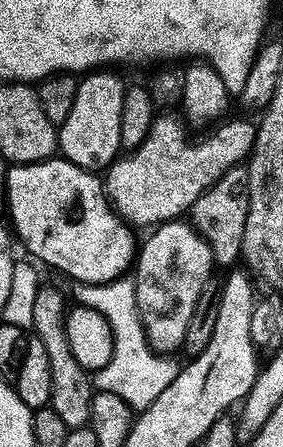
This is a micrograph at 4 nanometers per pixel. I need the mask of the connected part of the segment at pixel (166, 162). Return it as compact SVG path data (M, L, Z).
M155 117L150 139L137 150L119 157L105 175L106 194L123 222L131 227L157 228L164 222L189 215L204 192L211 190L228 172L243 165L254 152L258 127L253 121L223 121L210 132L215 134L193 142L186 131L187 123L179 118Z

